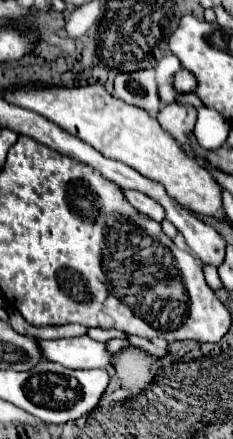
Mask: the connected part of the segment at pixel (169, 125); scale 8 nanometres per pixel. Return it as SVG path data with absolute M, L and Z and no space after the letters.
M178 102L166 104L158 114L158 122L166 132L170 132L178 140L178 144L188 154L192 154L186 134L192 132L194 124L196 124L196 108L194 106L186 106L186 104L178 104Z

